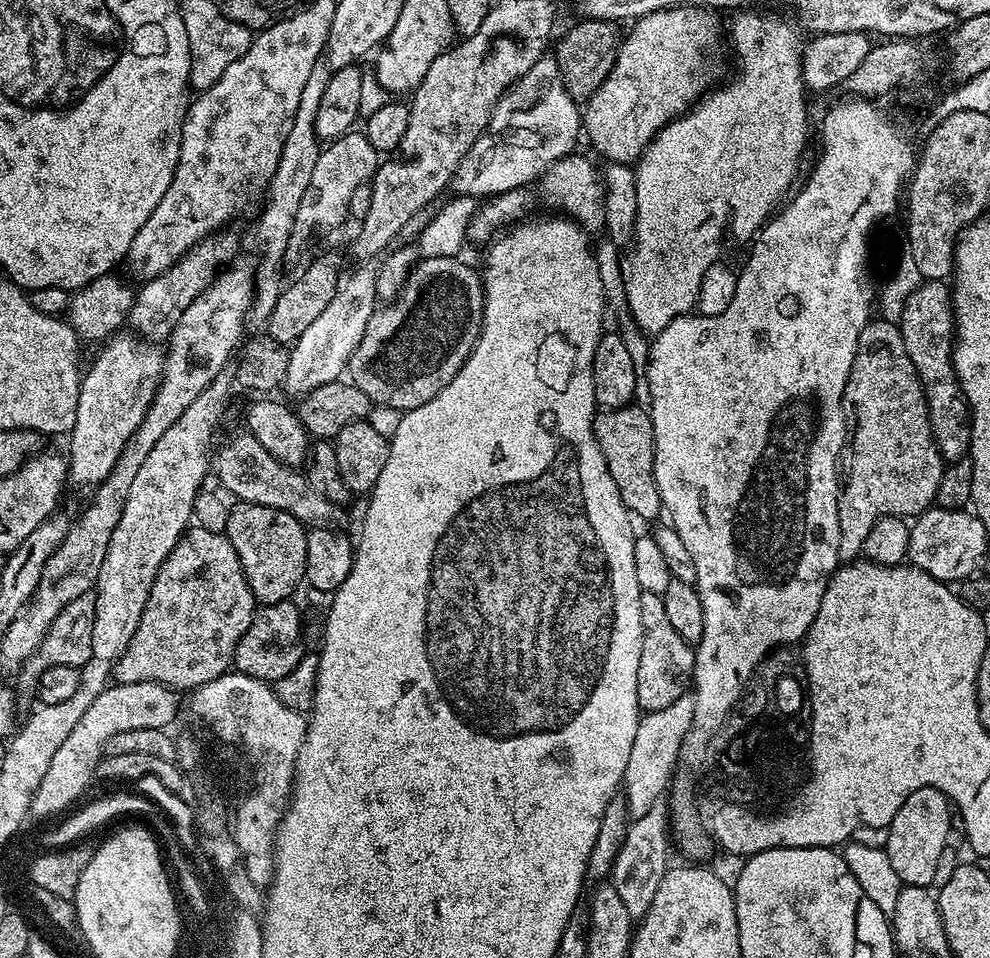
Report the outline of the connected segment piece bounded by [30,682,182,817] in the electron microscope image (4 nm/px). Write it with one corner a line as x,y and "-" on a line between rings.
158,682
113,683
104,688
102,694
94,698
90,710
82,714
82,719
75,724
74,730
70,730
66,742
58,746
58,751
50,761
50,770
46,770
32,799
31,815
35,817
52,816
55,812
67,813
73,807
71,804
94,784
98,762
106,755
106,742
110,742
114,734
123,734
126,730
167,729
168,723
175,718
176,711
182,708
182,700
176,696
179,696
177,689

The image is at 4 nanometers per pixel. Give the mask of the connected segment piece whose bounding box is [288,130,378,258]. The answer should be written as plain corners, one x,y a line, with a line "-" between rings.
353,130
344,136
339,136
321,151
318,162
314,165
310,186
306,186
302,206
298,206
296,226
292,230
292,241
288,244
289,257
294,258
299,254
300,247
304,244
304,236
310,235
315,228
336,228
343,220
349,219
350,197
354,195
354,190
358,190
360,184
371,181
376,175
377,167
376,148
370,146
370,142
360,130

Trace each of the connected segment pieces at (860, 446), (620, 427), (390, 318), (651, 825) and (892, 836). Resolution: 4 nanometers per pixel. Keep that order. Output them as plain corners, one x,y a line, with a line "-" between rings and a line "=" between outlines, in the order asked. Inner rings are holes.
873,319
858,338
854,362
844,391
844,419
850,435
842,456
838,498
838,554
841,561
851,562
861,555
866,534
870,534
870,526
874,526
878,518
915,518
933,507
938,494
938,482
942,482
946,467
930,426
924,387
914,370
914,362
910,362
910,354
906,354
900,329
891,320
=
647,407
609,408
596,413
594,438
606,458
610,478
618,486
618,494
633,517
652,520
661,515
662,505
658,482
654,478
654,426
=
455,256
421,259
412,267
412,272
406,278
406,282
396,299
377,307
376,312
370,318
370,322
366,326
366,332
362,334
362,340
358,342
358,346
348,360
346,376
350,383
358,386
358,390
362,390
362,394
368,396
373,405
385,404
387,407
394,407
398,411
405,413
422,406
426,402
430,402
430,398
434,398
440,393
452,381
454,374
458,374
458,370
466,362
468,355
472,353
476,339
480,337
480,325
484,318
484,286
481,273
477,269
475,272
470,265
463,264
461,260
=
664,798
654,802
642,818
632,820
626,830
622,850
618,850
618,858
612,867
610,883
614,890
618,890
618,898
622,898
626,914
633,922
638,922
644,917
646,910
650,910
650,902
654,902
658,885
668,872
668,836
670,840
670,804
=
919,788
898,806
898,814
888,823
888,837
886,838
884,851
887,852
894,871
902,884
910,887
920,887
927,889
929,883
936,876
936,871
940,868
940,859
944,856
944,851
948,848
948,835
952,832
952,816
954,820
954,808
950,803
946,793
937,788

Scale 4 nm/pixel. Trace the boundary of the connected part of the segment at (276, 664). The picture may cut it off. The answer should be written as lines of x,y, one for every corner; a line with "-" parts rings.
286,599
277,604
257,607
246,634
242,634
236,647
235,671
246,674
250,678
275,682
283,675
290,674
294,666
298,666
298,662
306,654
304,624
300,621
299,610
292,603
291,599

